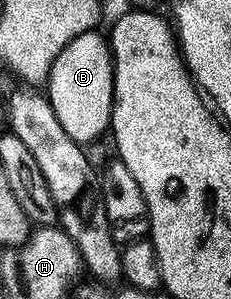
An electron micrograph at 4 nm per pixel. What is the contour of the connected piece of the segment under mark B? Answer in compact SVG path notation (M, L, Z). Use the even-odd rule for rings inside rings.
M97 30L75 36L59 56L49 73L47 97L55 116L71 140L88 144L108 131L113 117L113 52L108 37Z

